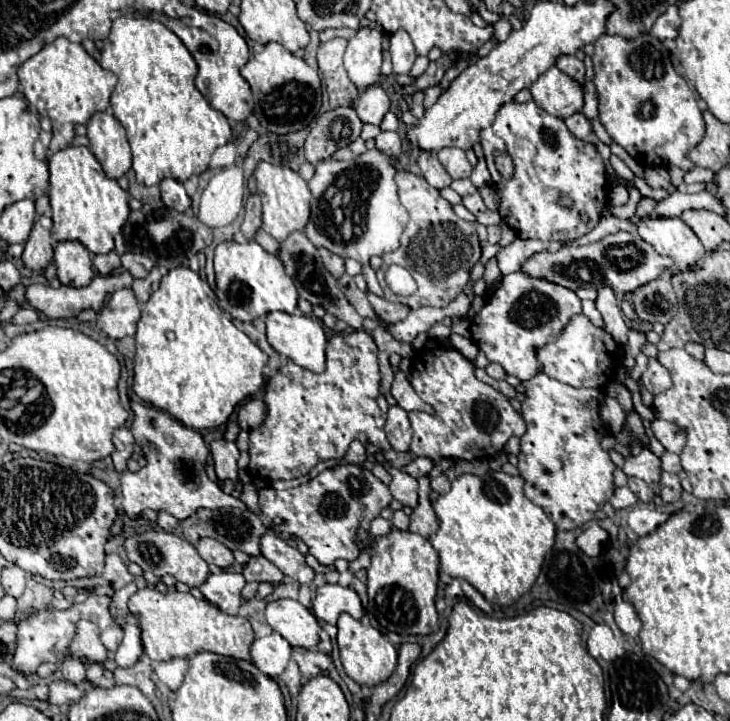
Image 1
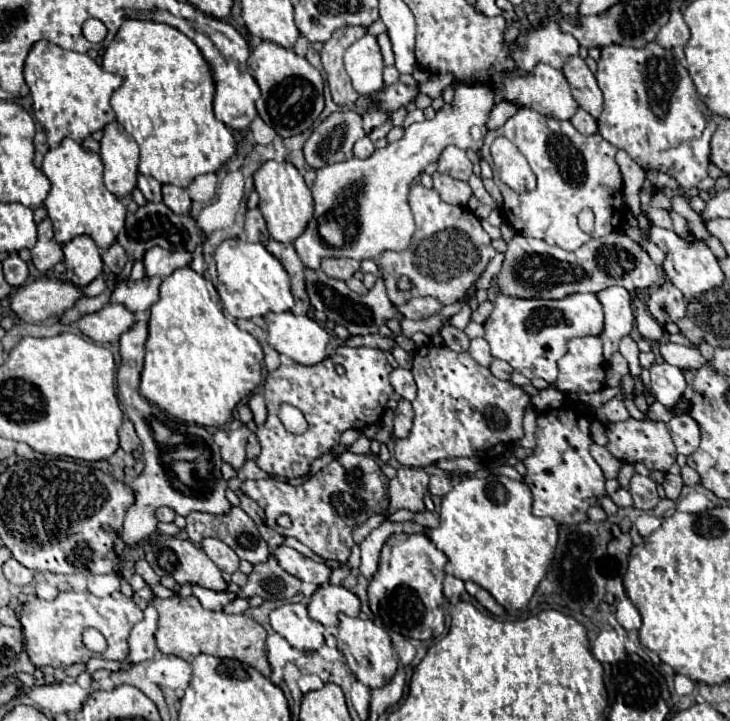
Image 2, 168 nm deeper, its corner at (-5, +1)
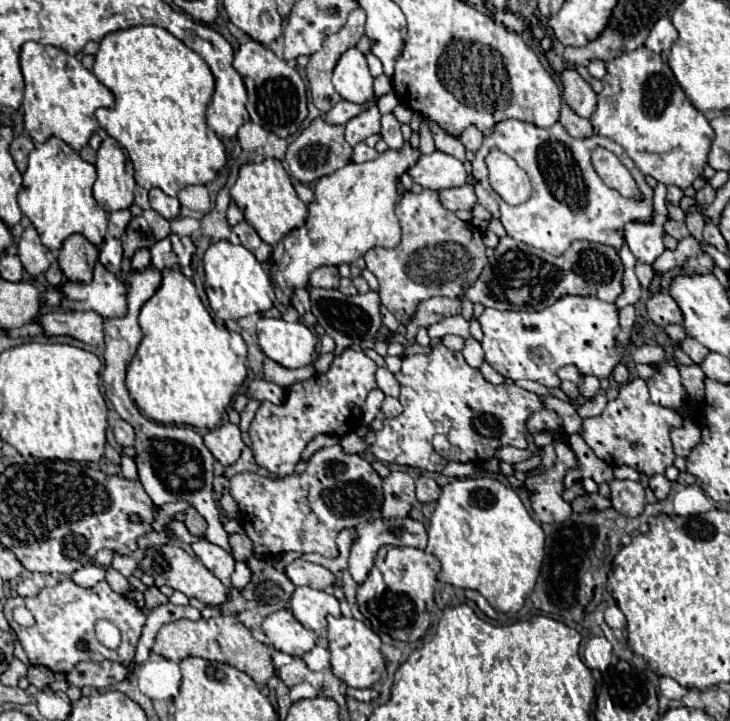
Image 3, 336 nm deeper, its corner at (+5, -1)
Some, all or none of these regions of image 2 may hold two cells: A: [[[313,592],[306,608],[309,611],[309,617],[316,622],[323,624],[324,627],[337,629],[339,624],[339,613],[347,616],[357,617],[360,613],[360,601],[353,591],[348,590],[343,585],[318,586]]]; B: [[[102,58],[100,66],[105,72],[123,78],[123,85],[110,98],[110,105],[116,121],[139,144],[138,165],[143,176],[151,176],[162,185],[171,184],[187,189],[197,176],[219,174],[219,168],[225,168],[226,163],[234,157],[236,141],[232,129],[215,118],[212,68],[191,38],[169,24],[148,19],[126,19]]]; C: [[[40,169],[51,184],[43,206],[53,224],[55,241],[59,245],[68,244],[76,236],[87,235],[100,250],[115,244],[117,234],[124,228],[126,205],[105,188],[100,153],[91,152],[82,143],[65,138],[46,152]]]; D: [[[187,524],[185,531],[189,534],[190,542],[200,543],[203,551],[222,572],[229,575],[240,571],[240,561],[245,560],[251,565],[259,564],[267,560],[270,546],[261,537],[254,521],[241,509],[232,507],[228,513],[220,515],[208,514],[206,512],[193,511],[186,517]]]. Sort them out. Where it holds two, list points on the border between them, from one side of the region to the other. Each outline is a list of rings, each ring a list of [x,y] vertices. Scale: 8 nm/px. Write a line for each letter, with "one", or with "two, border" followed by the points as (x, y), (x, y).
A: one
B: one
C: one
D: two, border (199, 542), (205, 536), (216, 537), (225, 543), (240, 560)

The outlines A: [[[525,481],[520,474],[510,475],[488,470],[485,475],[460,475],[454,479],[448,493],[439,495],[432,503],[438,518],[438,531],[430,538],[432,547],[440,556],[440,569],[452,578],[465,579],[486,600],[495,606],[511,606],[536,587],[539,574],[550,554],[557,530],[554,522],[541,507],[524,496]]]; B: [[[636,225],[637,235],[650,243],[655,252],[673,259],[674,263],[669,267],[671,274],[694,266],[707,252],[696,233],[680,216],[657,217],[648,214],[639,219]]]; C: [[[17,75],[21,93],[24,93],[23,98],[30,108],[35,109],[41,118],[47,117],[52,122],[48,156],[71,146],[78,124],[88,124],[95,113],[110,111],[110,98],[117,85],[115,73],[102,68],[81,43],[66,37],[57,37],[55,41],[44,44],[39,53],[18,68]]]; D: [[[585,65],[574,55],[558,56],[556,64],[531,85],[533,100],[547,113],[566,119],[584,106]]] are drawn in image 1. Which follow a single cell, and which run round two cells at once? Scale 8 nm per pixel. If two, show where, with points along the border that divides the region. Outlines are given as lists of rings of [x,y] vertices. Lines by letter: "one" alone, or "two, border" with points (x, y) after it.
A: one
B: one
C: one
D: two, border (555, 66), (569, 75), (582, 84)

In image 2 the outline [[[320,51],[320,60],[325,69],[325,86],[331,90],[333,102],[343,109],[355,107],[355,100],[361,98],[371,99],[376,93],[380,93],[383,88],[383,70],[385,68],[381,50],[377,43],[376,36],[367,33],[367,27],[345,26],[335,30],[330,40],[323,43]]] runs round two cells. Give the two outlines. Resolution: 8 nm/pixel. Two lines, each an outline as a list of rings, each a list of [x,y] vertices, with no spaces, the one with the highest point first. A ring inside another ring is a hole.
[[[345,26],[335,30],[330,40],[323,43],[323,49],[320,51],[320,60],[323,69],[325,69],[325,86],[331,90],[333,102],[343,109],[355,107],[355,100],[361,100],[359,93],[355,92],[351,79],[344,66],[344,54],[351,44],[367,33],[367,27],[363,26]]]
[[[366,33],[351,44],[344,54],[344,66],[353,89],[361,98],[371,99],[383,90],[385,66],[376,36]]]

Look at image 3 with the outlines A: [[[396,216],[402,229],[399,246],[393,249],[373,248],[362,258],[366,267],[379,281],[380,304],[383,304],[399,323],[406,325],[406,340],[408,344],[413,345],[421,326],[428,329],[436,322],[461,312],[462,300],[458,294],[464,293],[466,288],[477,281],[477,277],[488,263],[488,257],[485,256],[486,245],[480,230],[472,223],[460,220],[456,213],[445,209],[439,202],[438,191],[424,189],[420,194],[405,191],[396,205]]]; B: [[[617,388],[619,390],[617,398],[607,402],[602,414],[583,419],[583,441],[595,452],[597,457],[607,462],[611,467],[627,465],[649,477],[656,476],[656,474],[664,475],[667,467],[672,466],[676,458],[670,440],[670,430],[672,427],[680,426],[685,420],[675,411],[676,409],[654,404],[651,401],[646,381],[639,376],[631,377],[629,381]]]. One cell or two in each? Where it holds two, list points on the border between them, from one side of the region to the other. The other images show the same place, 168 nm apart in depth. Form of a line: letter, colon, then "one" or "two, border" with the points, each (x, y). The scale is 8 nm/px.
A: two, border (457, 297), (432, 296), (423, 299), (415, 307), (406, 324)
B: one

